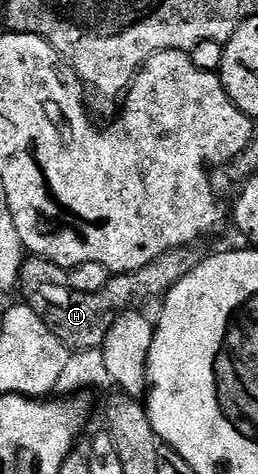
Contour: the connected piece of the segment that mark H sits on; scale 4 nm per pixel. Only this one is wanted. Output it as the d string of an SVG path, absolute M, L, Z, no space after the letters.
M200 245L174 247L142 269L113 274L107 282L97 286L100 287L97 291L75 291L65 268L45 259L28 257L22 265L18 291L24 294L23 302L27 307L34 309L34 313L38 313L38 317L42 317L49 329L73 352L100 349L117 317L139 308L139 303L147 299L159 300L167 295L170 288L178 285L178 281L182 281L182 277L189 275L205 258L206 251Z

